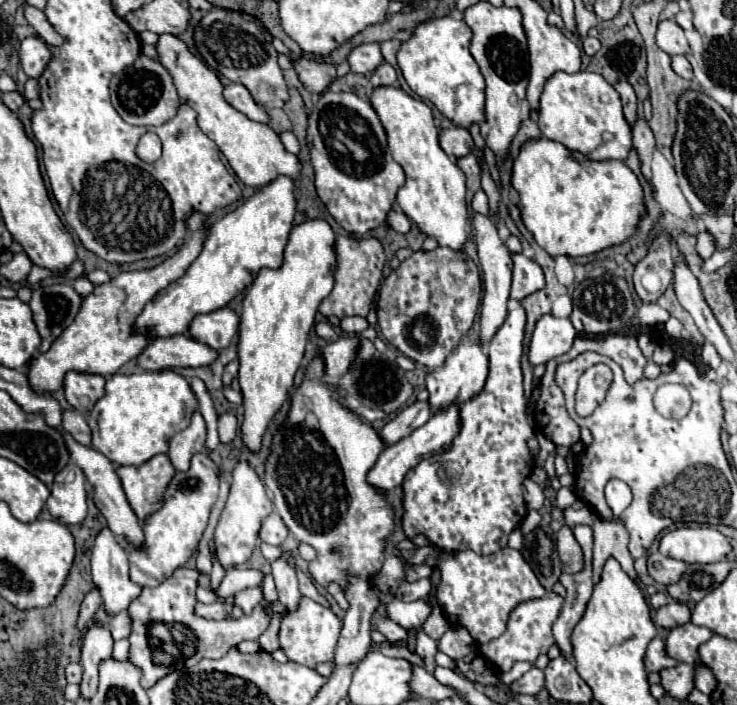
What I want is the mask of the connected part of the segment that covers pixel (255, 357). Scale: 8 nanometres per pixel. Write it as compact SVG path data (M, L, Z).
M307 220L291 230L289 242L285 246L283 264L277 270L261 270L253 280L253 286L247 290L241 312L241 328L239 328L239 386L243 394L243 424L241 438L243 446L251 452L261 450L261 440L265 430L269 428L275 414L289 398L289 390L293 388L293 378L297 368L301 366L305 344L309 338L309 330L315 322L315 314L319 302L333 290L333 274L335 274L335 234L325 220Z

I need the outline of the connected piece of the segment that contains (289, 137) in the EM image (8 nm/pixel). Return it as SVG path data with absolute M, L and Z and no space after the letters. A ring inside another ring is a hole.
M283 130L283 132L279 132L279 138L281 138L281 142L283 142L283 146L285 146L287 152L291 152L291 154L299 152L299 142L297 142L297 138L295 138L293 132Z

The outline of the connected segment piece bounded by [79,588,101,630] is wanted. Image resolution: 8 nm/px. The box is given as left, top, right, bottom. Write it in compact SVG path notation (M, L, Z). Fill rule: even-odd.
M93 588L87 596L85 596L85 600L83 600L83 604L81 604L81 614L79 614L79 630L83 630L85 628L85 624L95 616L95 612L97 612L97 608L101 606L101 594L99 594L99 590L97 588Z

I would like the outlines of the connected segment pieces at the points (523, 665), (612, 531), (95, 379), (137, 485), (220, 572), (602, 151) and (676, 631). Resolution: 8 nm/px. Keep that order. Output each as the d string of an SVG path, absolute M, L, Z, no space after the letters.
M517 662L507 674L503 674L501 676L501 680L503 680L503 684L509 684L511 680L518 680L524 673L526 673L529 669L531 669L532 664L529 662Z
M597 518L597 522L593 524L593 582L599 580L601 568L605 564L605 560L609 556L615 556L619 560L619 564L623 566L623 570L631 576L637 578L635 570L633 570L633 558L629 554L627 542L629 542L629 534L625 524L619 518Z
M69 372L65 376L65 398L81 414L89 414L105 394L105 378L97 374Z
M157 454L141 466L119 466L117 476L121 478L133 512L141 522L145 522L163 506L163 496L175 470L165 454Z
M209 542L209 548L211 548L211 554L213 554L213 572L211 572L211 590L217 592L223 576L225 576L225 570L215 562L215 552L213 552L213 542Z
M555 72L541 94L537 124L545 138L565 144L591 160L625 160L631 146L631 128L623 116L619 94L601 74Z
M691 622L683 626L675 626L669 630L665 638L665 652L677 662L693 664L697 662L697 646L707 642L713 636L711 630L703 626L695 626Z

